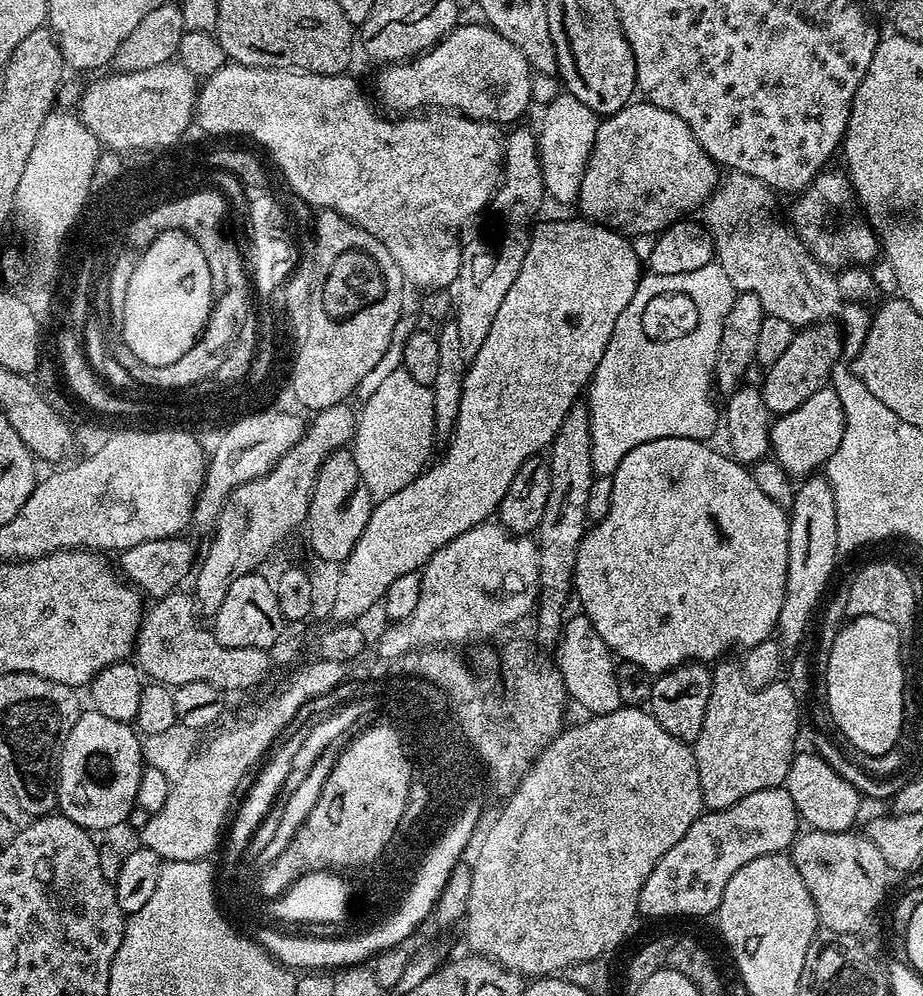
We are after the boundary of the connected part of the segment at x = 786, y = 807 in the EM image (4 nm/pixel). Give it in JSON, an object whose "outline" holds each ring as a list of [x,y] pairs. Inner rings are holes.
{"outline":[[[783,786],[746,794],[746,798],[734,802],[734,806],[715,811],[716,822],[712,822],[710,828],[710,854],[696,854],[696,872],[682,876],[680,908],[674,910],[674,918],[708,916],[711,912],[713,915],[720,907],[724,887],[732,875],[746,866],[746,862],[754,862],[754,858],[774,856],[791,849],[802,824],[794,798],[790,798]]]}

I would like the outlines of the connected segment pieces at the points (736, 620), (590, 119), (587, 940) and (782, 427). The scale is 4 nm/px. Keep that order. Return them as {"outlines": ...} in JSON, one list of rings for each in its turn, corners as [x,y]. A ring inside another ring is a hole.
{"outlines":[[[[658,438],[654,442],[642,442],[642,446],[634,446],[634,450],[630,450],[630,454],[626,454],[626,458],[622,458],[622,462],[618,462],[615,472],[612,473],[612,493],[610,494],[610,510],[606,514],[606,518],[595,521],[585,531],[582,542],[578,546],[578,562],[576,569],[572,575],[572,583],[574,585],[575,599],[580,599],[583,615],[588,617],[589,622],[594,626],[594,630],[598,634],[598,638],[602,638],[602,642],[606,642],[606,646],[621,661],[629,660],[638,666],[642,666],[642,670],[653,674],[661,672],[669,672],[671,668],[676,668],[680,664],[689,662],[711,662],[719,661],[727,654],[731,648],[740,648],[739,650],[747,650],[758,646],[758,642],[769,639],[777,631],[776,623],[778,622],[778,614],[782,610],[782,598],[786,594],[786,566],[788,565],[788,518],[789,513],[785,509],[771,501],[770,498],[762,494],[758,490],[758,485],[754,482],[751,471],[745,465],[738,463],[732,459],[731,455],[725,454],[723,451],[715,452],[711,448],[711,443],[703,440],[695,440],[694,438]]],[[[567,92],[559,93],[553,102],[545,105],[543,112],[536,133],[545,195],[550,200],[573,205],[579,199],[582,174],[593,149],[600,118],[584,102]]],[[[622,706],[605,716],[593,715],[584,719],[588,720],[573,728],[565,727],[542,749],[521,778],[520,784],[511,790],[500,817],[489,826],[488,833],[480,840],[480,853],[476,860],[471,861],[470,902],[468,915],[462,921],[462,929],[468,935],[468,944],[472,947],[469,949],[477,956],[487,956],[503,968],[520,973],[524,978],[548,978],[563,973],[571,964],[599,960],[607,957],[607,952],[614,951],[631,930],[632,923],[638,920],[640,891],[646,878],[650,878],[650,870],[654,870],[662,854],[666,854],[666,850],[670,850],[670,846],[677,844],[682,834],[690,830],[704,808],[695,751],[685,741],[666,734],[666,730],[662,730],[662,726],[658,726],[652,717],[651,711],[640,706]]],[[[831,386],[819,388],[802,406],[798,406],[793,412],[785,412],[777,415],[770,424],[770,452],[780,468],[792,478],[807,478],[817,470],[823,469],[828,463],[830,454],[838,450],[838,442],[842,442],[842,430],[844,429],[844,415],[842,414],[842,402],[838,402],[838,394]]]]}

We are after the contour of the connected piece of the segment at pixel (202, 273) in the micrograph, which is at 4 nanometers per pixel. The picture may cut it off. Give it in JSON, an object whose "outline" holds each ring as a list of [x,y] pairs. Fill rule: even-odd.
{"outline":[[[184,230],[160,232],[158,238],[151,240],[140,253],[142,254],[135,261],[136,269],[126,291],[122,339],[141,362],[149,363],[150,366],[170,366],[194,346],[207,326],[208,316],[214,307],[212,268],[204,257],[205,249]]]}

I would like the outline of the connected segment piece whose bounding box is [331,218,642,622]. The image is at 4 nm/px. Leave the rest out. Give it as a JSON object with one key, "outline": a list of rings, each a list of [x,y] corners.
{"outline":[[[583,218],[575,219],[548,220],[545,224],[537,223],[531,229],[526,258],[522,258],[522,270],[518,270],[518,278],[514,278],[514,286],[510,286],[510,290],[506,290],[506,298],[502,298],[502,307],[498,310],[494,323],[490,325],[490,334],[486,334],[486,342],[482,342],[482,350],[478,350],[476,357],[467,365],[464,373],[462,402],[454,430],[446,440],[448,449],[445,450],[444,457],[436,465],[433,463],[431,466],[425,467],[416,480],[402,486],[402,490],[398,490],[398,494],[390,494],[385,500],[379,501],[373,507],[370,522],[366,522],[366,530],[362,530],[362,538],[358,538],[354,550],[350,550],[350,554],[344,559],[342,567],[339,569],[339,571],[341,570],[340,577],[337,578],[336,589],[332,592],[333,617],[331,619],[333,621],[359,621],[364,612],[370,610],[370,606],[383,601],[386,590],[390,590],[394,578],[402,578],[402,574],[420,572],[427,564],[428,559],[438,550],[442,550],[442,546],[446,546],[462,534],[466,534],[466,530],[495,517],[502,498],[506,498],[506,490],[510,490],[510,482],[514,482],[514,474],[518,474],[522,462],[539,457],[551,445],[552,439],[560,432],[566,414],[571,410],[572,405],[577,403],[579,396],[576,395],[579,392],[581,395],[592,383],[592,376],[596,372],[598,362],[602,362],[602,354],[606,354],[606,346],[614,334],[618,314],[622,314],[622,310],[626,310],[626,306],[630,306],[630,298],[634,298],[634,290],[640,285],[642,260],[641,257],[640,260],[636,257],[635,250],[628,245],[631,244],[629,237],[625,236],[624,233],[617,232],[615,228],[607,228],[604,224]]]}

